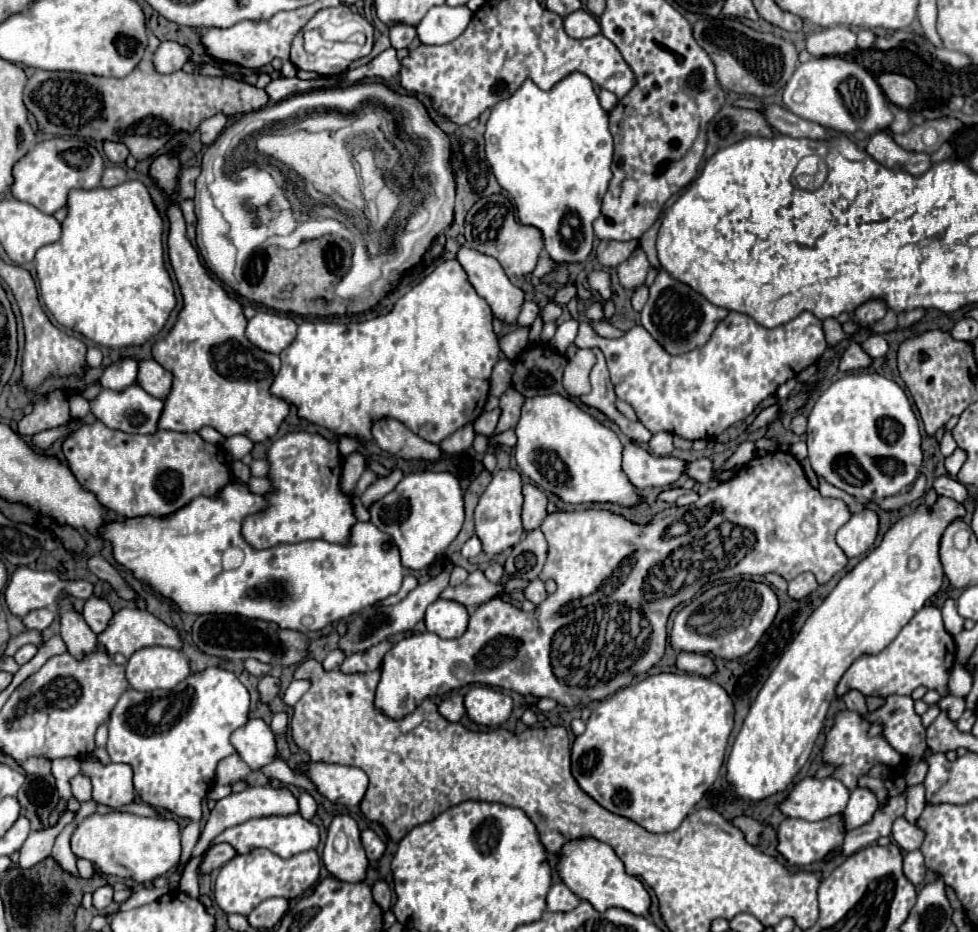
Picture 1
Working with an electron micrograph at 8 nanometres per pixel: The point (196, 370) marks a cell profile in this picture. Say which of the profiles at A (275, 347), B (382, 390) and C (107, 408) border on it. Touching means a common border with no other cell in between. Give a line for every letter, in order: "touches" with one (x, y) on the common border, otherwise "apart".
A: touches (255, 344)
B: touches (273, 380)
C: touches (159, 414)

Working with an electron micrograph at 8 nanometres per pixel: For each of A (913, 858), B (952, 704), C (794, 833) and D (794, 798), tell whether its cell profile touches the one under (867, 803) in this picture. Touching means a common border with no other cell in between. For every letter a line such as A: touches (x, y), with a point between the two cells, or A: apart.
A: apart
B: apart
C: touches (844, 822)
D: touches (847, 801)

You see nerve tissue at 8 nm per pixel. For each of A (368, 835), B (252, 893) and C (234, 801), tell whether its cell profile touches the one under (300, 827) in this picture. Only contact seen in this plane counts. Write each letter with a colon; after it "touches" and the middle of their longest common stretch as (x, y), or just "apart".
A: apart
B: touches (276, 853)
C: touches (250, 819)

